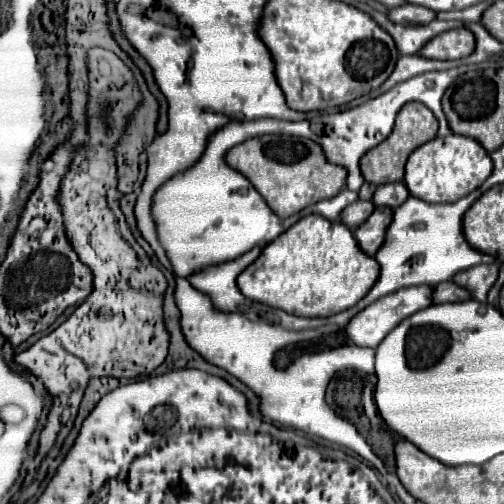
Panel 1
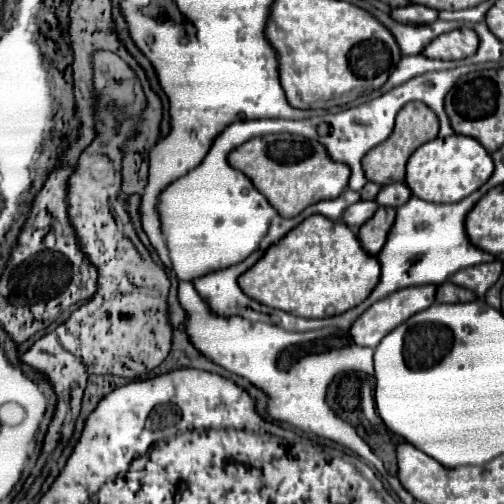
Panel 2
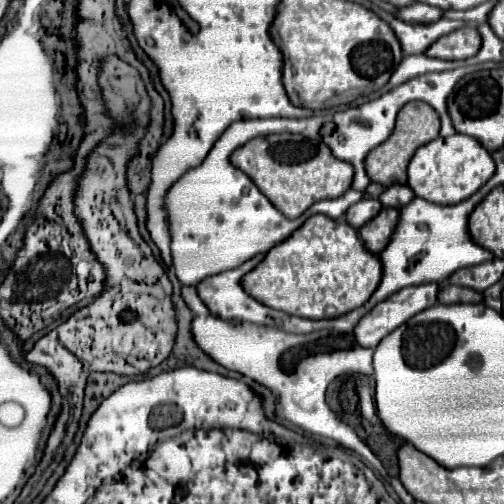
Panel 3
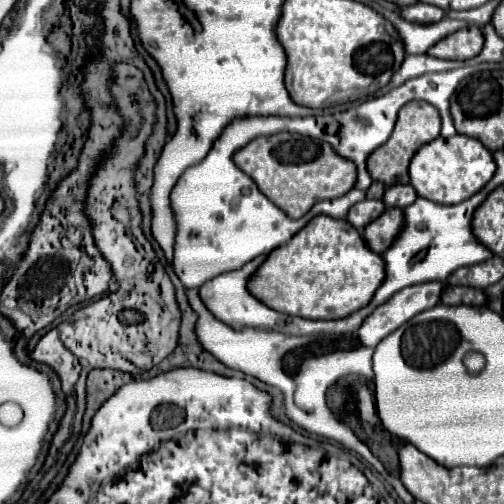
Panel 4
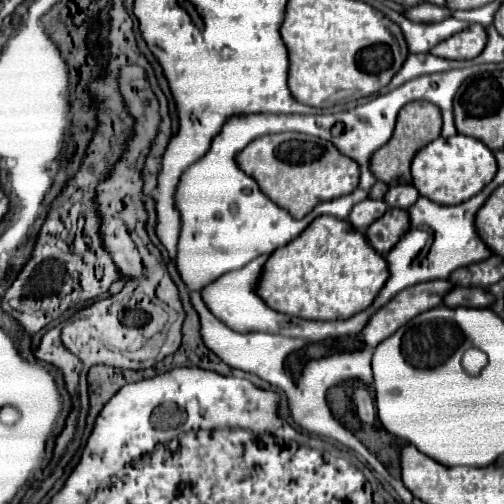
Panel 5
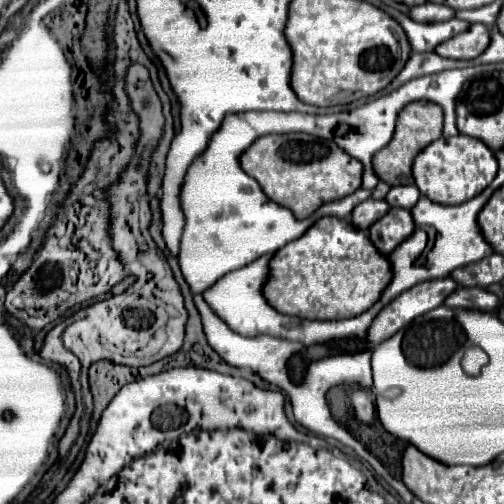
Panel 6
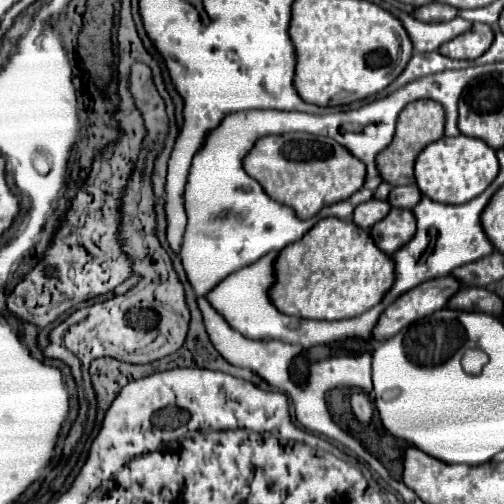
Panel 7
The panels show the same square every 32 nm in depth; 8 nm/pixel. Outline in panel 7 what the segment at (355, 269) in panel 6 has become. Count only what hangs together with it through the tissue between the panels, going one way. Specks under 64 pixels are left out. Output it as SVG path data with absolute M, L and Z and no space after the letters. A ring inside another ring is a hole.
M320 220L304 240L288 244L276 260L276 284L270 290L274 306L288 314L312 320L342 320L374 308L392 288L396 268L392 256L384 254L370 232L352 220Z

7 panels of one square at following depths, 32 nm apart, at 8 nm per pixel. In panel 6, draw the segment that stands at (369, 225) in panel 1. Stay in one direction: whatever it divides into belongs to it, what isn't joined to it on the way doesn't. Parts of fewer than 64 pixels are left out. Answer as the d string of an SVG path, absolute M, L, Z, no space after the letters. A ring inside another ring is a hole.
M390 208L388 214L380 218L376 224L372 224L368 230L372 244L376 244L376 248L386 256L392 254L398 244L408 240L412 232L414 220L410 210L404 208Z

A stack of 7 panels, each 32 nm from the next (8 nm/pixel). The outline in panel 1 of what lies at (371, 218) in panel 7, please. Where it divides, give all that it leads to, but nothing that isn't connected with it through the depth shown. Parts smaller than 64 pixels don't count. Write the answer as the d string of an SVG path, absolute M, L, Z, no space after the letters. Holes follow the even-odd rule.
M358 200L358 202L354 202L354 204L350 204L348 208L342 210L340 222L346 224L350 230L356 230L364 220L368 220L368 216L374 212L374 208L376 208L376 206L374 206L372 202L362 202L362 200Z

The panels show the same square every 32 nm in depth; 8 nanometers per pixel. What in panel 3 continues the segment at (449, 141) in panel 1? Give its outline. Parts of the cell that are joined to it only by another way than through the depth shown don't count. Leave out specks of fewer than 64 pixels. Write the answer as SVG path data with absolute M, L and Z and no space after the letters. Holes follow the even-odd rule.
M454 134L448 138L438 136L436 140L420 146L408 166L408 186L418 198L436 204L458 204L464 198L478 192L494 174L492 154L474 138Z

